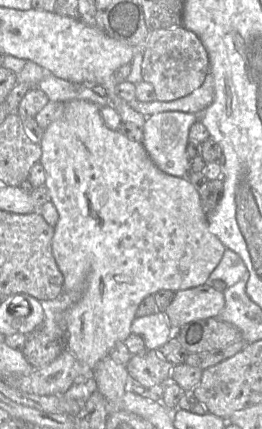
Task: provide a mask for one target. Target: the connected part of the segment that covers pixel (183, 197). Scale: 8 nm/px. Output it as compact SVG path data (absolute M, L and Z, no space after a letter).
M71 100L64 103L62 117L53 121L44 130L40 142L42 155L39 162L45 169L45 186L49 191L50 201L59 214L58 222L54 227L52 250L64 277L63 289L64 292L80 292L80 298L63 315L65 348L78 359L87 372L91 373L101 359L110 355L118 342L124 342L132 333L132 322L144 298L162 289L177 292L205 284L222 259L226 247L209 231L207 214L203 209L200 193L187 177L176 177L161 171L149 157L142 143L130 140L118 130L111 130L105 125L100 108L96 104L85 100Z

